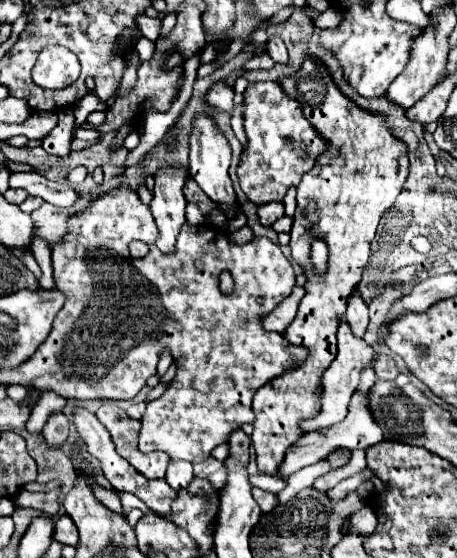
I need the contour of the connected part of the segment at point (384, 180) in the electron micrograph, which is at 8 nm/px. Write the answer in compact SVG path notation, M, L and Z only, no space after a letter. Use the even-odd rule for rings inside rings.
M306 61L302 71L308 71L304 75L308 81L320 77L320 85L306 89L306 101L300 101L302 111L306 119L316 125L318 133L324 133L332 145L340 145L340 157L320 157L316 169L298 185L298 207L290 231L290 249L292 259L306 275L306 295L298 307L296 319L284 331L284 339L292 345L306 347L308 357L292 371L270 379L254 395L256 421L252 443L258 469L266 475L278 475L286 449L302 435L298 429L300 419L314 417L316 409L320 409L320 403L316 401L320 373L324 373L332 363L332 357L336 357L336 331L346 313L346 299L360 283L380 217L396 201L408 175L406 149L390 135L380 115L358 109L336 89L324 67L314 61ZM316 239L322 239L328 245L328 267L324 273L314 271L310 257L310 245Z

